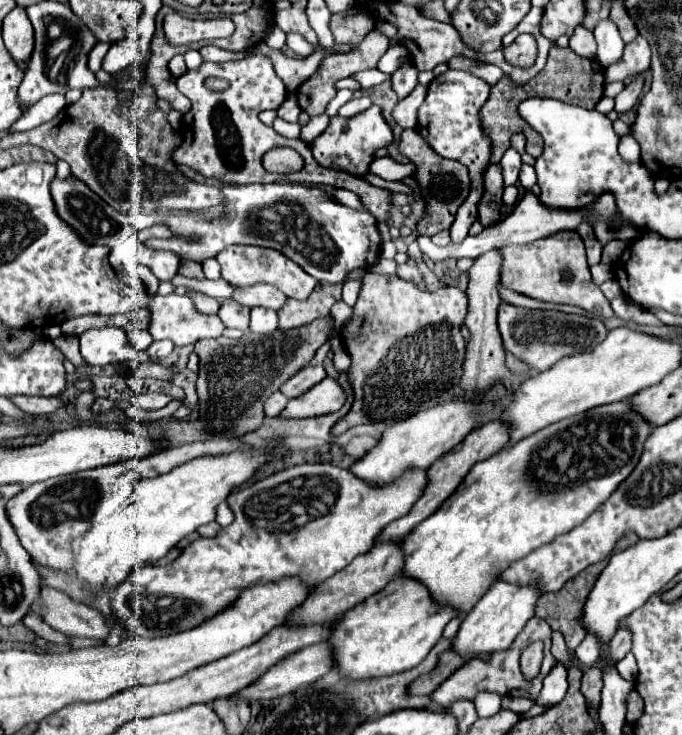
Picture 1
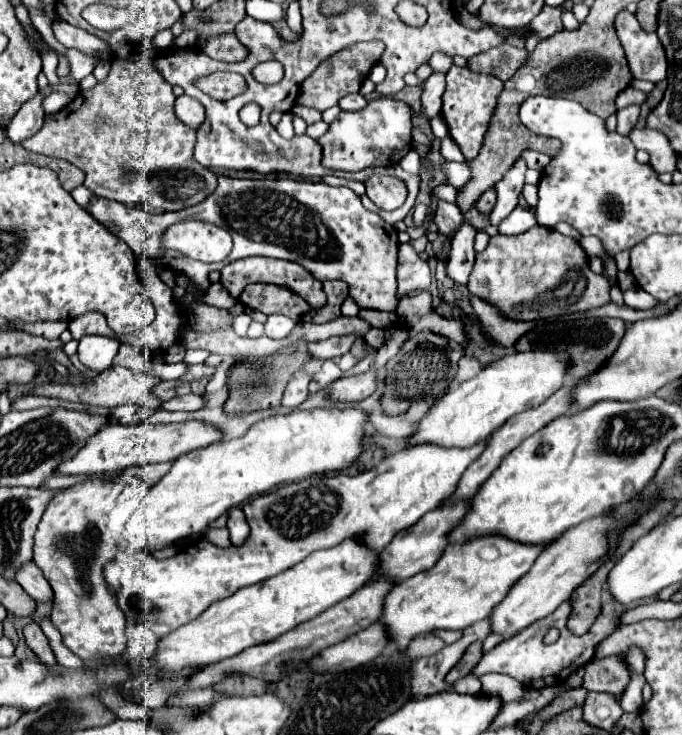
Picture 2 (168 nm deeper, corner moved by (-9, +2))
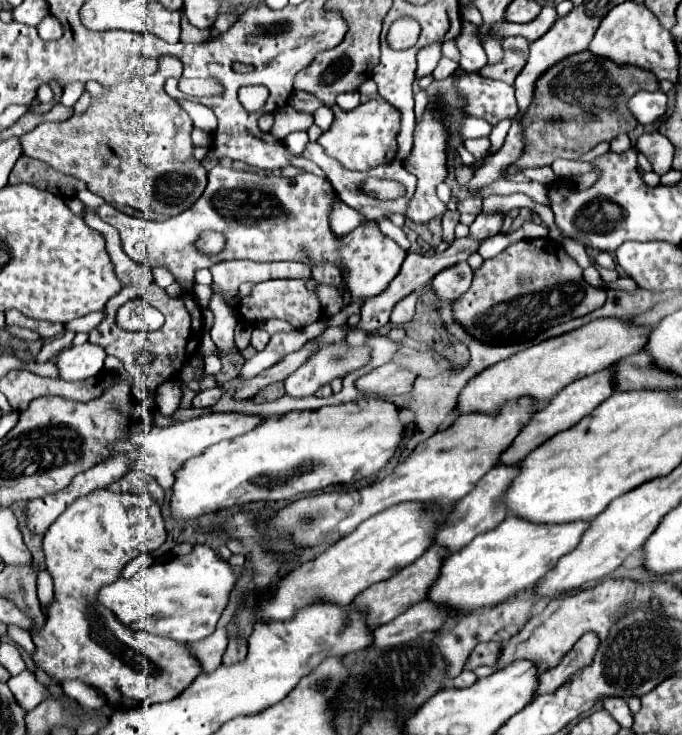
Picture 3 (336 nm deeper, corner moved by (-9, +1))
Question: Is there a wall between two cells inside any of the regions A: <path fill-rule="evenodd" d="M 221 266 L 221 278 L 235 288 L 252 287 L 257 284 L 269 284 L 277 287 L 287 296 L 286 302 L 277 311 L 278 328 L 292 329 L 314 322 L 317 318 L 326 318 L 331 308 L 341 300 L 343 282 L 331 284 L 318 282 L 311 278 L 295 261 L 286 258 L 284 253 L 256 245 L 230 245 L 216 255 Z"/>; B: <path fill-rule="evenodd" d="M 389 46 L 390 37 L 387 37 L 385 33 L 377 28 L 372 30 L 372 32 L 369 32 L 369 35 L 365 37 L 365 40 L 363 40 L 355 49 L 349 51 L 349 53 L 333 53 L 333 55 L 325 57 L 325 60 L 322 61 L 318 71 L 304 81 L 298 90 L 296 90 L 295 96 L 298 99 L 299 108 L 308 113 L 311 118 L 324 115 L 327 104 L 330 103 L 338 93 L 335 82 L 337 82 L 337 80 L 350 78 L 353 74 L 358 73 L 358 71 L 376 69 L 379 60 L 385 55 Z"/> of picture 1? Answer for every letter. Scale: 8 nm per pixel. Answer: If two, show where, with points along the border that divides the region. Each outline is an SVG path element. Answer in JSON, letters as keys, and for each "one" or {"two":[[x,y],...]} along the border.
{"A":{"two":[[318,282],[303,300],[292,297],[287,298]]},"B":"one"}

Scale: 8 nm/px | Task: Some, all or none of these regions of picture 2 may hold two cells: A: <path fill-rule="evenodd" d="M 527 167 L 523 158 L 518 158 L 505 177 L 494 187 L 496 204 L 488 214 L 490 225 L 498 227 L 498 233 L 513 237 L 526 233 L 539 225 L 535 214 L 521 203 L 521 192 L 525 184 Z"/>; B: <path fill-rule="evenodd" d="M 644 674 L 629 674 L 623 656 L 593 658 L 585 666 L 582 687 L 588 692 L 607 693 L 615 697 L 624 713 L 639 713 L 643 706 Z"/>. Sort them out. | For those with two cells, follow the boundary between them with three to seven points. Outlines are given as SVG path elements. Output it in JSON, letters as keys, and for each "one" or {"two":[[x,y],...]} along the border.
{"A":{"two":[[520,203],[509,214],[498,226]]},"B":{"two":[[631,674],[620,695],[619,702]]}}

